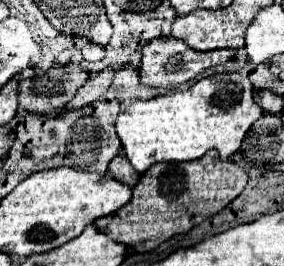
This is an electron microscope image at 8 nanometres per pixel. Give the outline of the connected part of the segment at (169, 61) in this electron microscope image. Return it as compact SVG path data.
M157 37L153 41L149 41L143 47L143 55L141 55L141 65L139 65L139 81L147 87L177 87L181 83L191 81L195 75L199 75L201 71L221 65L225 61L229 61L235 53L231 49L215 49L215 51L195 51L191 47L187 47L183 41L175 39L175 37Z

